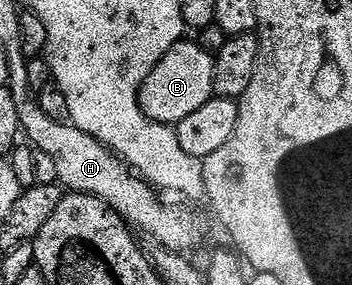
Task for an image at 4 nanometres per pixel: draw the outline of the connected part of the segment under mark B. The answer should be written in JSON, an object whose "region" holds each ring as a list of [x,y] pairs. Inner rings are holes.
{"region":[[[181,41],[157,61],[153,73],[145,77],[145,81],[139,90],[139,104],[149,117],[158,123],[168,125],[178,125],[189,117],[189,113],[194,113],[196,109],[201,109],[205,101],[209,101],[215,95],[215,57],[212,52],[200,47],[198,42]]]}

